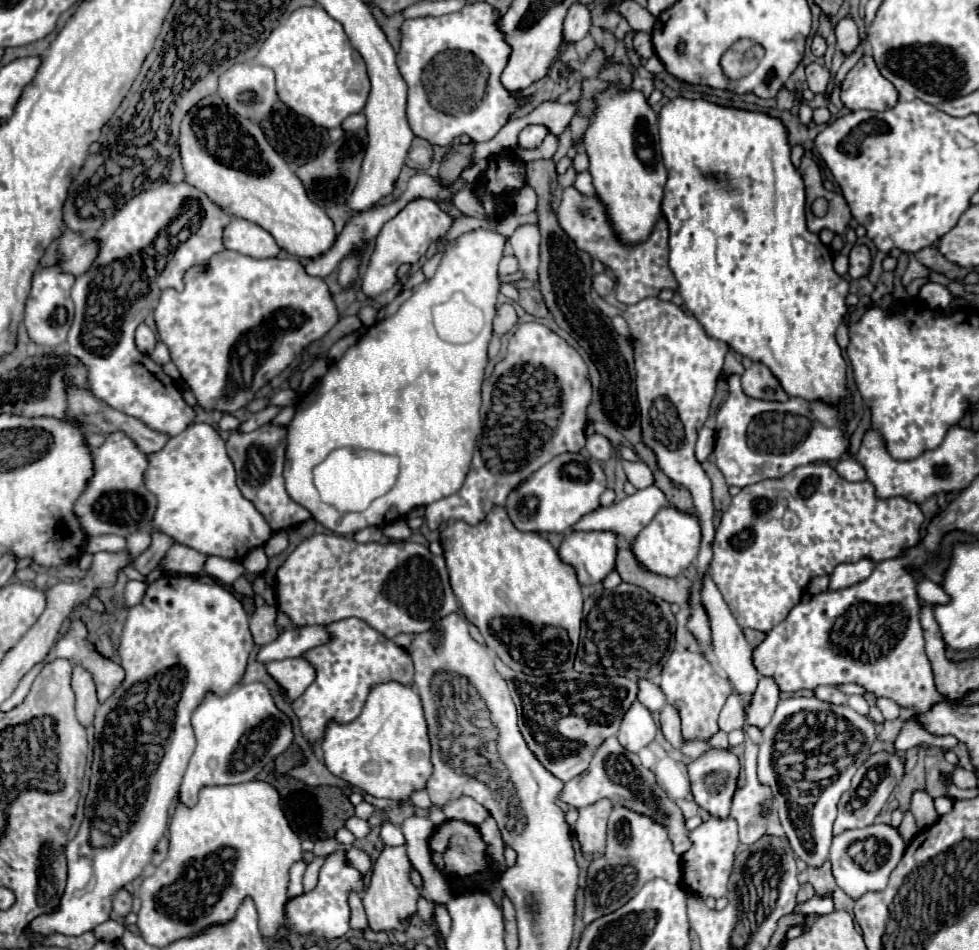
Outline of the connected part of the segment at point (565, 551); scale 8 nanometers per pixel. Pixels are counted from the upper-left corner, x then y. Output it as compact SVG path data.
M569 530L559 546L559 556L575 568L579 584L597 584L615 570L617 534Z

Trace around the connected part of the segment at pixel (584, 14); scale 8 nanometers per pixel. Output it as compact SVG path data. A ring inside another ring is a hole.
M575 2L565 16L565 26L563 26L565 40L577 42L585 38L589 34L589 28L591 28L591 10L585 4Z

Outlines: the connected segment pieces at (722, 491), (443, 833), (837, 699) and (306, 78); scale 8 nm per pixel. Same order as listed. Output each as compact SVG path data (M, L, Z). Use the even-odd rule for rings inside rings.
M705 460L705 462L703 462L703 468L705 468L707 476L709 476L709 478L711 478L711 482L713 482L713 506L715 506L717 510L723 510L725 506L729 506L729 504L731 504L729 486L727 486L727 482L725 482L725 478L723 478L721 470L719 470L713 462Z
M449 820L429 838L433 864L453 878L465 878L485 868L485 844L475 826Z
M817 686L815 688L815 696L819 700L831 702L831 704L847 704L847 700L849 700L849 696L843 694L837 686Z
M321 6L295 10L263 42L255 62L275 72L279 100L321 128L341 126L347 116L363 110L369 96L365 60L349 44L341 22L333 20Z

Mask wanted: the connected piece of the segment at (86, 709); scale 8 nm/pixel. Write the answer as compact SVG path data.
M79 664L73 666L71 688L77 698L77 720L83 726L89 726L95 714L95 682L93 676Z

